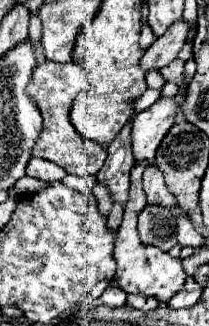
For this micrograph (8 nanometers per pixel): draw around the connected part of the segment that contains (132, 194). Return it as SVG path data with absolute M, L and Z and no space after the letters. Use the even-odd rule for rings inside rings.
M135 162L135 166L131 168L129 200L127 200L125 214L123 214L123 224L115 236L115 262L117 262L115 282L127 294L145 294L145 296L157 298L159 302L167 302L177 290L181 290L181 286L185 282L185 272L181 268L179 258L173 258L169 252L157 250L153 246L145 246L139 240L137 218L139 212L147 206L147 198L145 198L145 192L141 188L141 174L147 166L149 166L149 162Z

